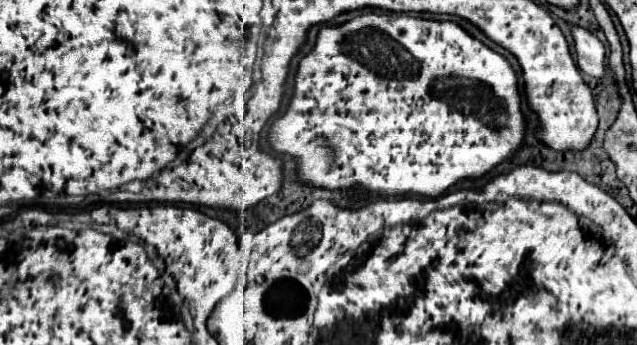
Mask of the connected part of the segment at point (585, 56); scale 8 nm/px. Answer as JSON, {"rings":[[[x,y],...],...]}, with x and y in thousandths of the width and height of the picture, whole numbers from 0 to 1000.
{"rings":[[[893,70],[900,116],[903,116],[903,151],[906,151],[906,191],[922,220],[947,220],[947,168],[950,139],[947,128],[918,81],[906,70]]]}

